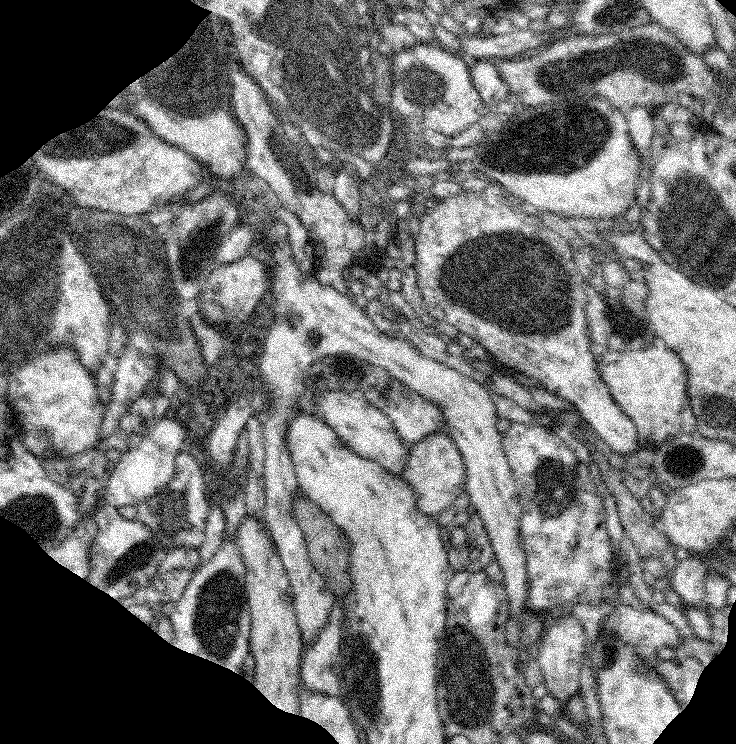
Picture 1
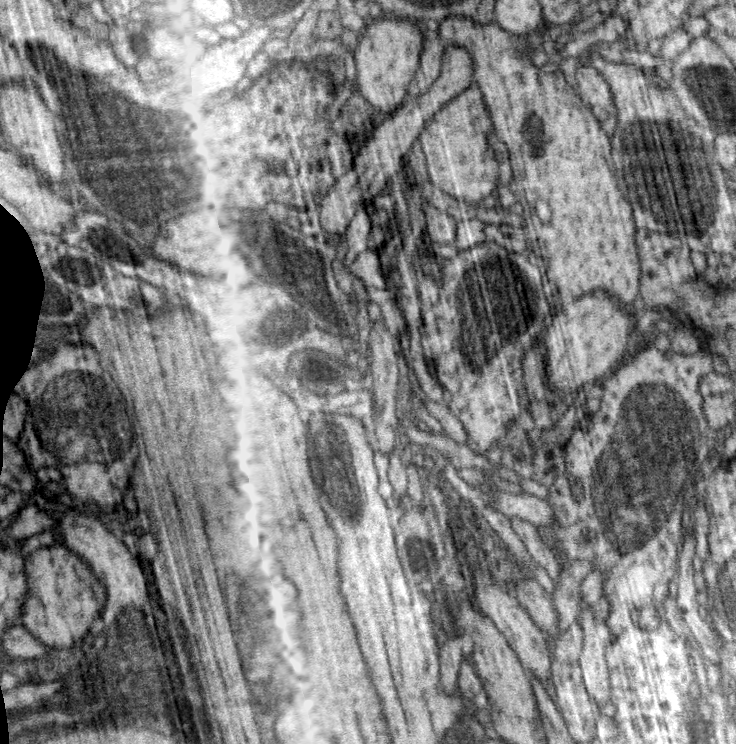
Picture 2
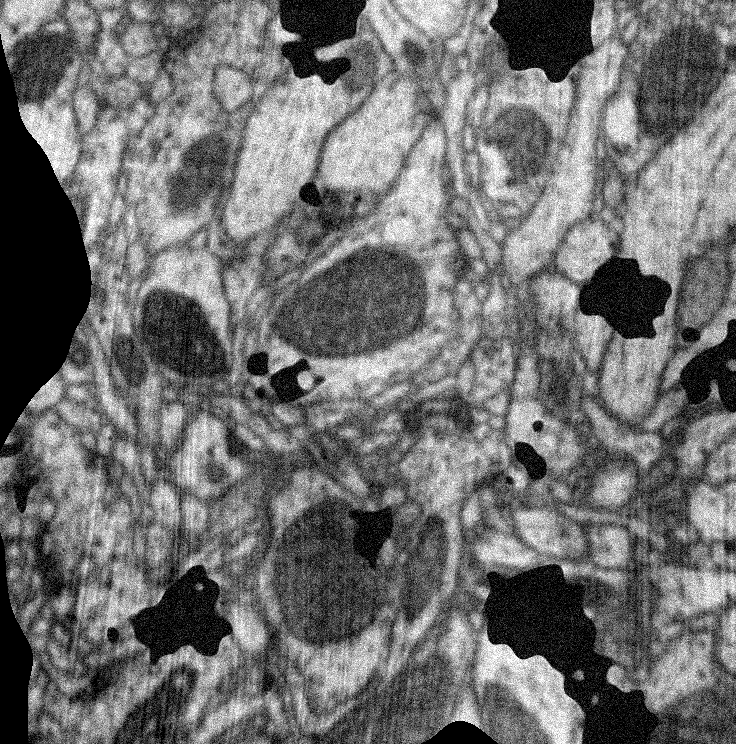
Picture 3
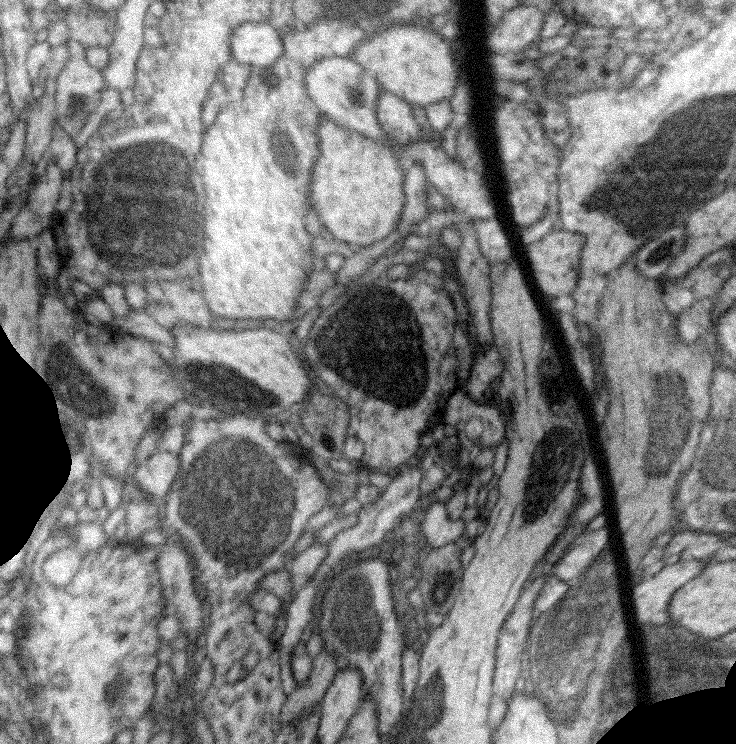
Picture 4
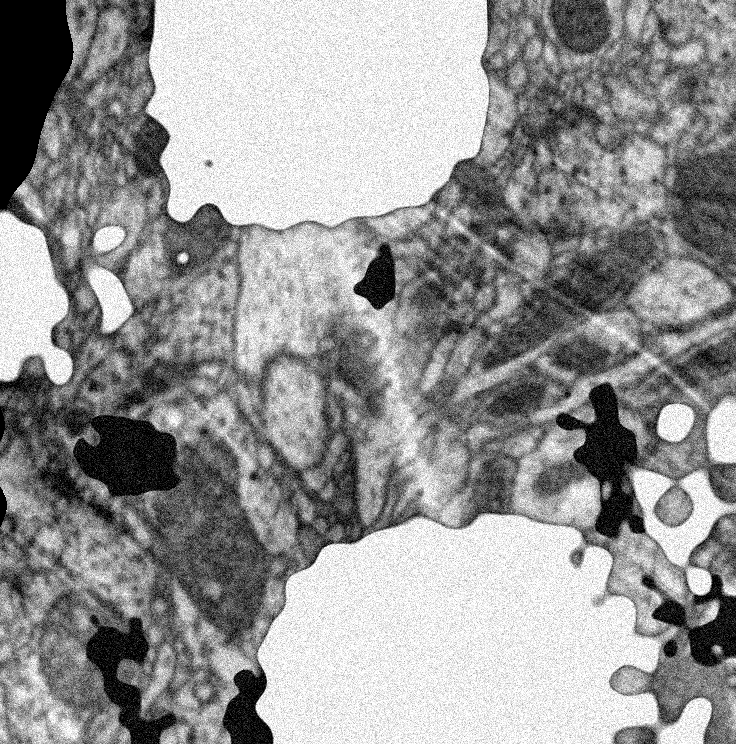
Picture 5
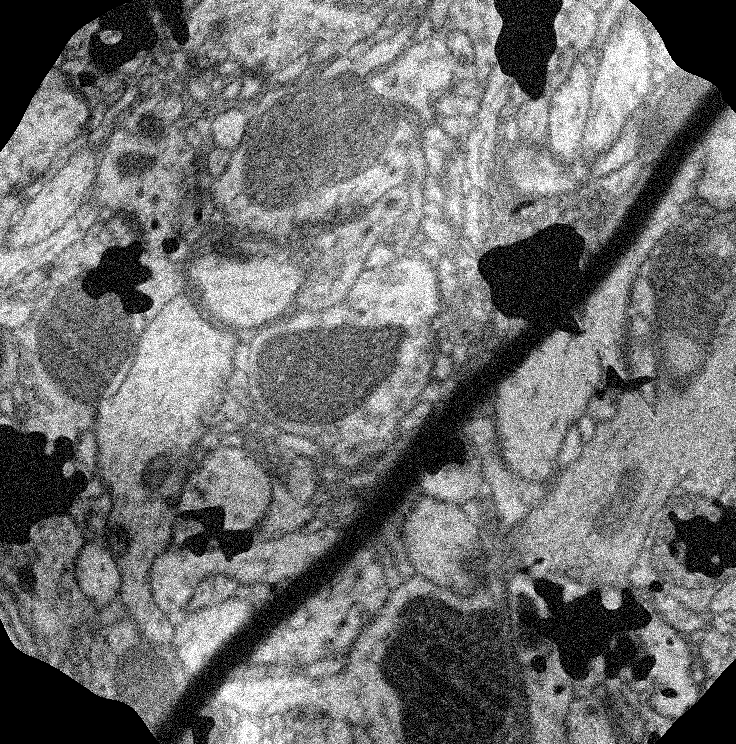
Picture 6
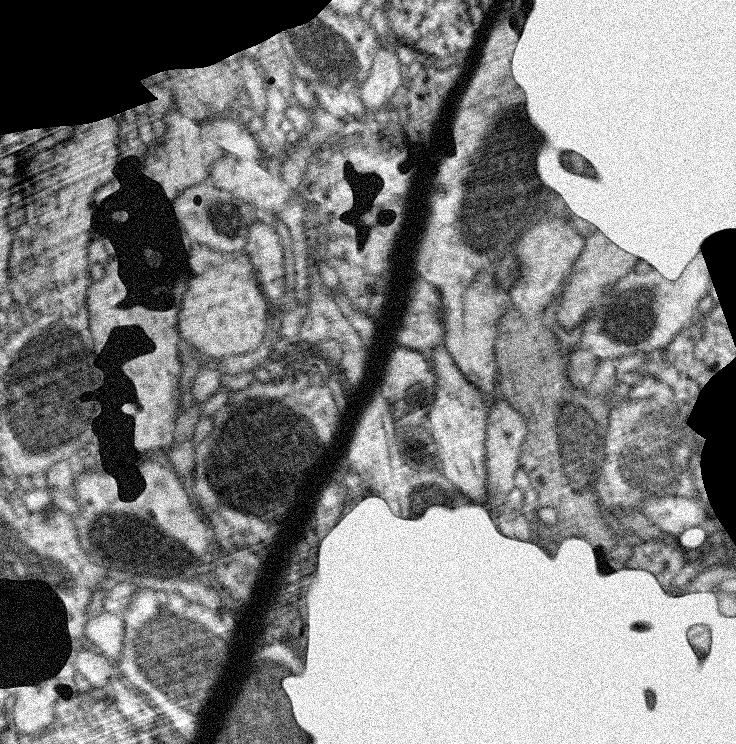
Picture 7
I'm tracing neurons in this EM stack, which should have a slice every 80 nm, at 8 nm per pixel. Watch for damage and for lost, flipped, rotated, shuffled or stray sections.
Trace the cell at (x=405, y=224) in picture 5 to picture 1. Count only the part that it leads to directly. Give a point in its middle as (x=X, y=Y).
(x=645, y=384)

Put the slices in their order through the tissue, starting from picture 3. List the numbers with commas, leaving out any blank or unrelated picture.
3, 1, 7, 4, 6, 2, 5

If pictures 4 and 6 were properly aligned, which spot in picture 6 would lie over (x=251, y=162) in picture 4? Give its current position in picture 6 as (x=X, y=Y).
(x=134, y=450)

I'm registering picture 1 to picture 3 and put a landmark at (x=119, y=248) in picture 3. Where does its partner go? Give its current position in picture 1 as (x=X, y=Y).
(x=679, y=109)

